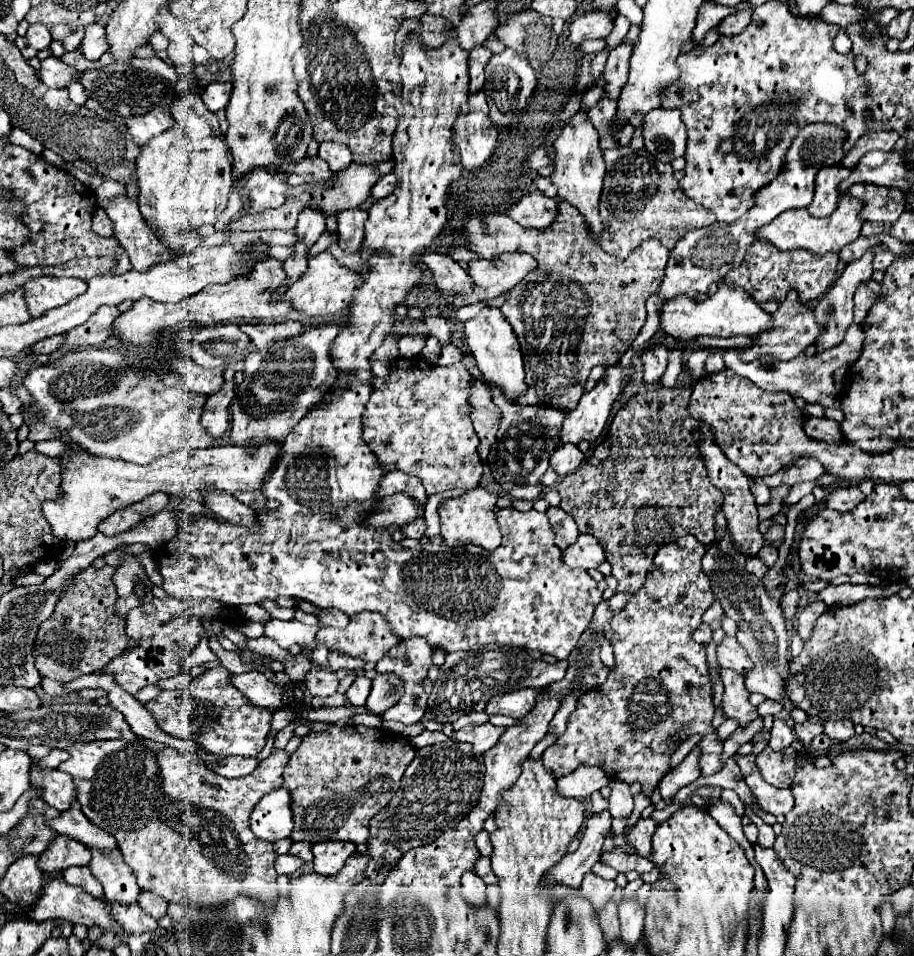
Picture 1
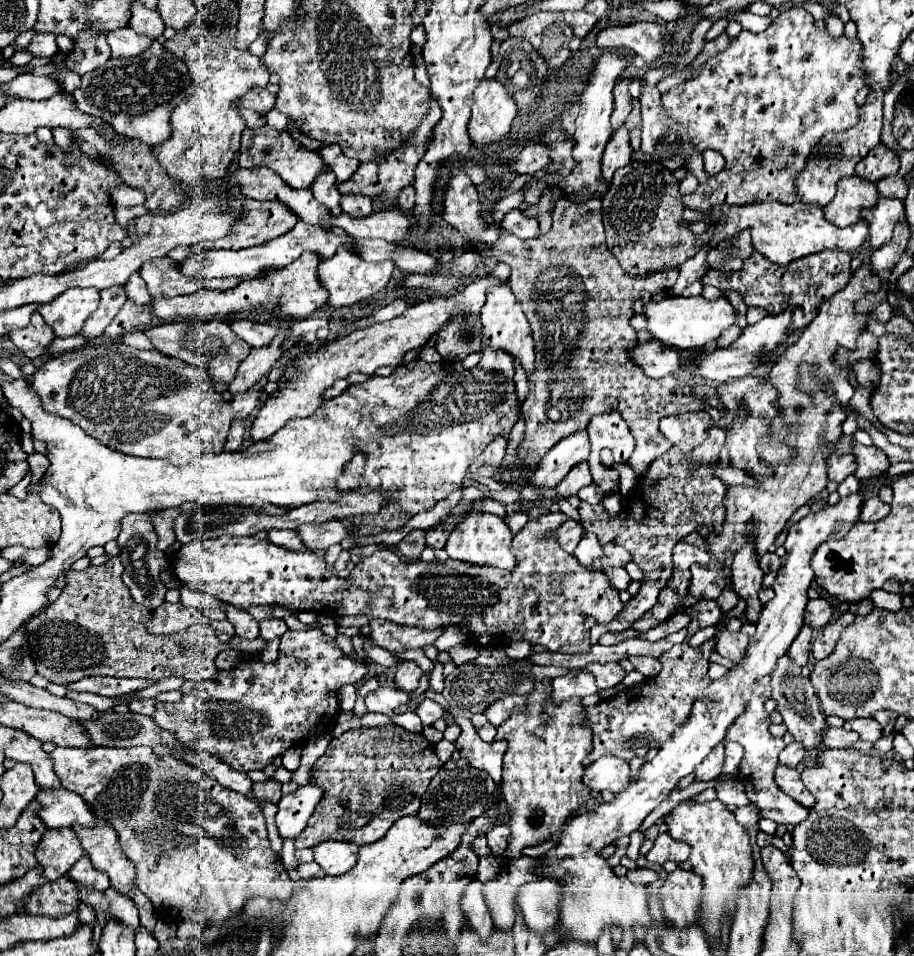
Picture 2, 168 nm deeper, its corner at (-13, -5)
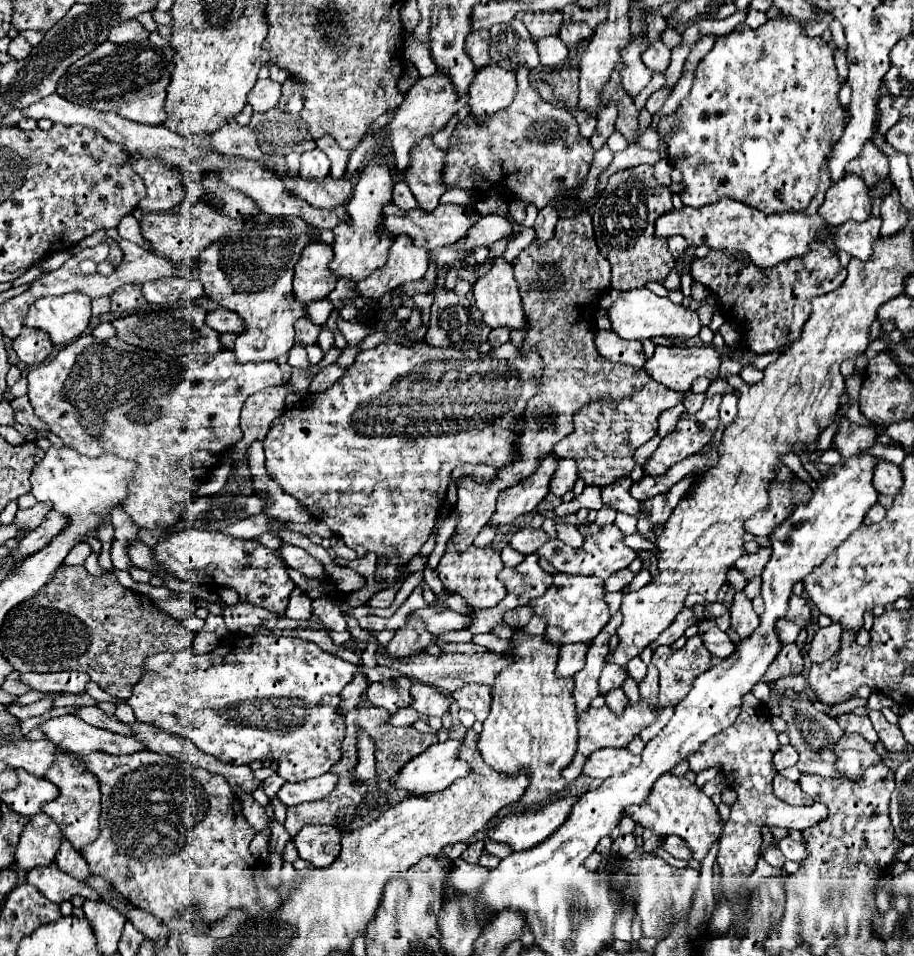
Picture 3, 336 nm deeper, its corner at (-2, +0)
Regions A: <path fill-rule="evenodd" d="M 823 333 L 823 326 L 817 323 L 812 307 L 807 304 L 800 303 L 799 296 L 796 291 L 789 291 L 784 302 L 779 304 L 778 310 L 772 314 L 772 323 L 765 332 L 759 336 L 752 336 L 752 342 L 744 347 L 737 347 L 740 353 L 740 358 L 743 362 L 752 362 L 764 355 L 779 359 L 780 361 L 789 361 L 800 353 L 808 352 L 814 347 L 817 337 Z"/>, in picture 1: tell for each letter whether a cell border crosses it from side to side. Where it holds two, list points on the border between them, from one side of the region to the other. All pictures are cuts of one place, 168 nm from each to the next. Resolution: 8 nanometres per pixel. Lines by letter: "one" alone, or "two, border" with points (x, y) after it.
A: one

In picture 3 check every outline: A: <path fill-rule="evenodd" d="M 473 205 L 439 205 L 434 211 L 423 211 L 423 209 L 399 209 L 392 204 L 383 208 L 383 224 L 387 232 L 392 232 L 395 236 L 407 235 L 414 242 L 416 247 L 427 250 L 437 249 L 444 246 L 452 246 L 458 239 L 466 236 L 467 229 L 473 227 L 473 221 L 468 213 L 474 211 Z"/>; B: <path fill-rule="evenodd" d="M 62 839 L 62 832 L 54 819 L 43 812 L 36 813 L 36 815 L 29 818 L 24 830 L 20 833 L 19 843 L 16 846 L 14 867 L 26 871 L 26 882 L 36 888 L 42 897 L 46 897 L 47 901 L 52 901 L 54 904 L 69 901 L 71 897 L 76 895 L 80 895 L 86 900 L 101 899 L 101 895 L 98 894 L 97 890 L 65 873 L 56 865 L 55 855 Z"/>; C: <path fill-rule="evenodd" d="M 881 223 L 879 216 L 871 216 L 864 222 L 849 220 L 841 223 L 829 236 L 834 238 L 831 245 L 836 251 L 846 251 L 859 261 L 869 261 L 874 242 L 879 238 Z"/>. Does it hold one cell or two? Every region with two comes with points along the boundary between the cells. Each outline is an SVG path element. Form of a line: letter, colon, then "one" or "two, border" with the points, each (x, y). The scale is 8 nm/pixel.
A: one
B: two, border (54, 862), (35, 866), (27, 872)
C: one

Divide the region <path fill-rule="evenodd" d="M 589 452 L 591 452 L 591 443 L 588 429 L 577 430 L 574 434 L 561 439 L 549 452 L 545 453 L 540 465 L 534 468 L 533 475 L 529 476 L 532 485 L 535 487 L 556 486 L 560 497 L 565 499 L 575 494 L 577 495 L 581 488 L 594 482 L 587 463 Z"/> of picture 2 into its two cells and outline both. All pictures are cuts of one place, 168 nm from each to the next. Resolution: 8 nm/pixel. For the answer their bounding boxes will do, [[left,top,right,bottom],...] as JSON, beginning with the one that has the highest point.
[[529,429,591,487],[556,461,594,499]]

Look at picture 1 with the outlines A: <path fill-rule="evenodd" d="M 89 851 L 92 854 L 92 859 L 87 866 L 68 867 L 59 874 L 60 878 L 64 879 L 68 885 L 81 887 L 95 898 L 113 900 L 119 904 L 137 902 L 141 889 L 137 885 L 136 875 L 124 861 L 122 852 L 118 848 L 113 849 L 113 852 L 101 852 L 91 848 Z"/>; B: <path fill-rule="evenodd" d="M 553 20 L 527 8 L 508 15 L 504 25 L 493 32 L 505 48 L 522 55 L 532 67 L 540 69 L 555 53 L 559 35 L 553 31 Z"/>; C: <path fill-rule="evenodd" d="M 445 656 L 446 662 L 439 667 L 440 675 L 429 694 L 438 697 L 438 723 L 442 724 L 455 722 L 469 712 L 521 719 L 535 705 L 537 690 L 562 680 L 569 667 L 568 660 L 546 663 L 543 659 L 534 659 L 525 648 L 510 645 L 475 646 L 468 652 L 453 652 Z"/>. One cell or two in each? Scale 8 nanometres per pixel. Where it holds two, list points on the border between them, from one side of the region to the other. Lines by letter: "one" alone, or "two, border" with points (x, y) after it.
A: two, border (87, 865), (91, 874), (101, 885), (103, 897)
B: one
C: two, border (536, 690), (533, 688), (522, 688), (496, 694), (487, 702), (483, 709), (484, 711)

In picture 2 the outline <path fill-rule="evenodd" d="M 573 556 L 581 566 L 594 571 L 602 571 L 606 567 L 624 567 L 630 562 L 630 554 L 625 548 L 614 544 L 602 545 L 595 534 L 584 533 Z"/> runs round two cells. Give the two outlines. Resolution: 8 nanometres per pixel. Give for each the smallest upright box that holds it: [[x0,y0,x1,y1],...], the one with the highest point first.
[[573,533,605,569],[592,544,630,571]]

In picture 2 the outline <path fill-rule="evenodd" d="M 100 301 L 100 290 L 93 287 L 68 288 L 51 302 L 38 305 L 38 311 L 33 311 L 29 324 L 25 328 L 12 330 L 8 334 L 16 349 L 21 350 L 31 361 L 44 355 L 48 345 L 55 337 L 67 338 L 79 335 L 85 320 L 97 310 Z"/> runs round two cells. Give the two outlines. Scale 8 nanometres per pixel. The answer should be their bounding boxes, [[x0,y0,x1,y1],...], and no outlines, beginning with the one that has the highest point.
[[38,287,100,337],[8,311,55,361]]

